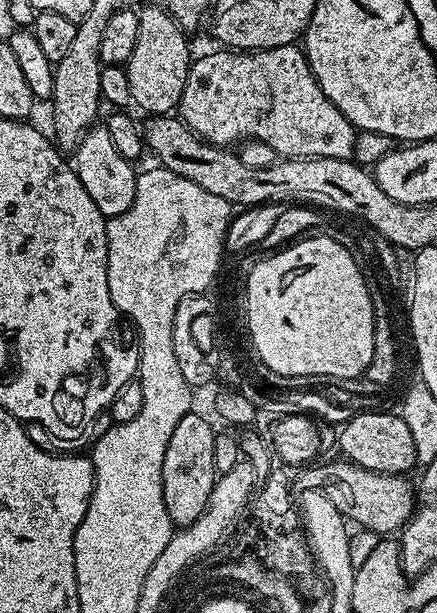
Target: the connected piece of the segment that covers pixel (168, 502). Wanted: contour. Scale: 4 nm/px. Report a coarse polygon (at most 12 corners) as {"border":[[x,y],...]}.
{"border":[[197,410],[163,454],[174,525],[201,517],[218,478],[215,428]]}

